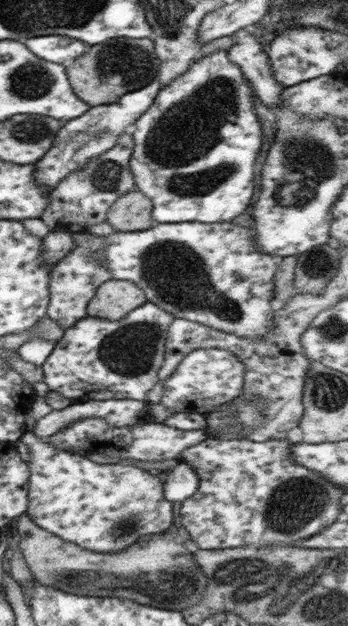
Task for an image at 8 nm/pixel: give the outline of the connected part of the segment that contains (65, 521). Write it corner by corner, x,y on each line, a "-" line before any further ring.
27,431
19,439
19,444
27,447
30,468
28,509
26,515
38,527
61,537
65,542
75,543
88,551
112,553
124,551
137,539
148,534
164,534
174,515
172,502
163,494
164,481
141,468
117,463
114,465
98,464
78,453
58,449
43,438

